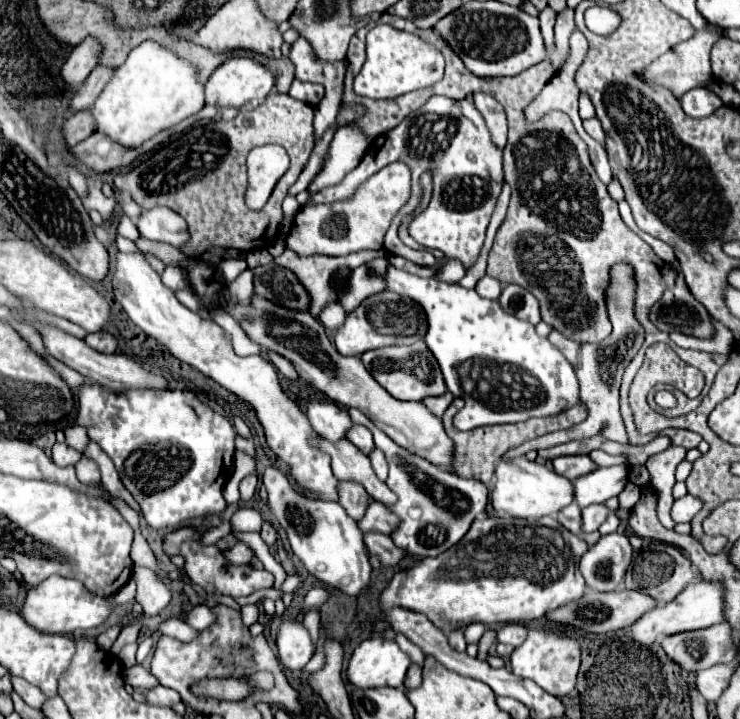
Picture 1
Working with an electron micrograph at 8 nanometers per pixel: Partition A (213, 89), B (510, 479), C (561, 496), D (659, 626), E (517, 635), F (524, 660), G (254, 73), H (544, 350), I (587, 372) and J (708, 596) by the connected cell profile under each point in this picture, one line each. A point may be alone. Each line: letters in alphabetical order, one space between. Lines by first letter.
A G
B C
D J
E
F
H
I

